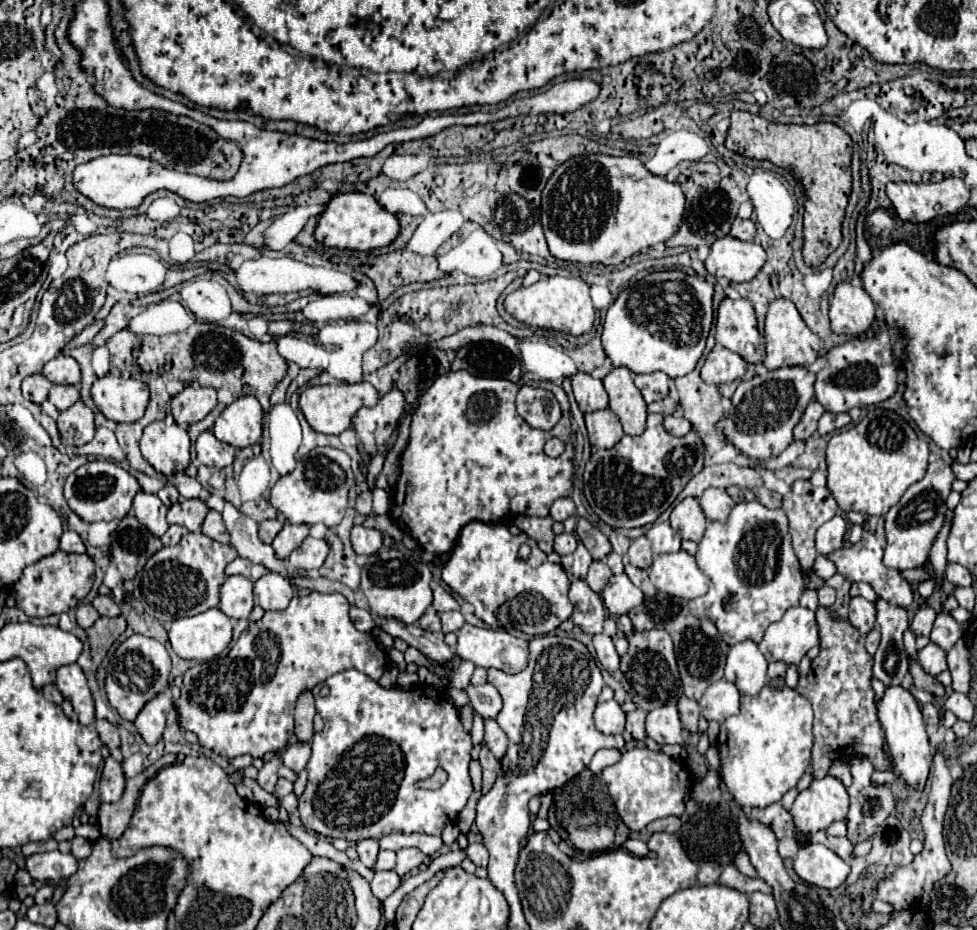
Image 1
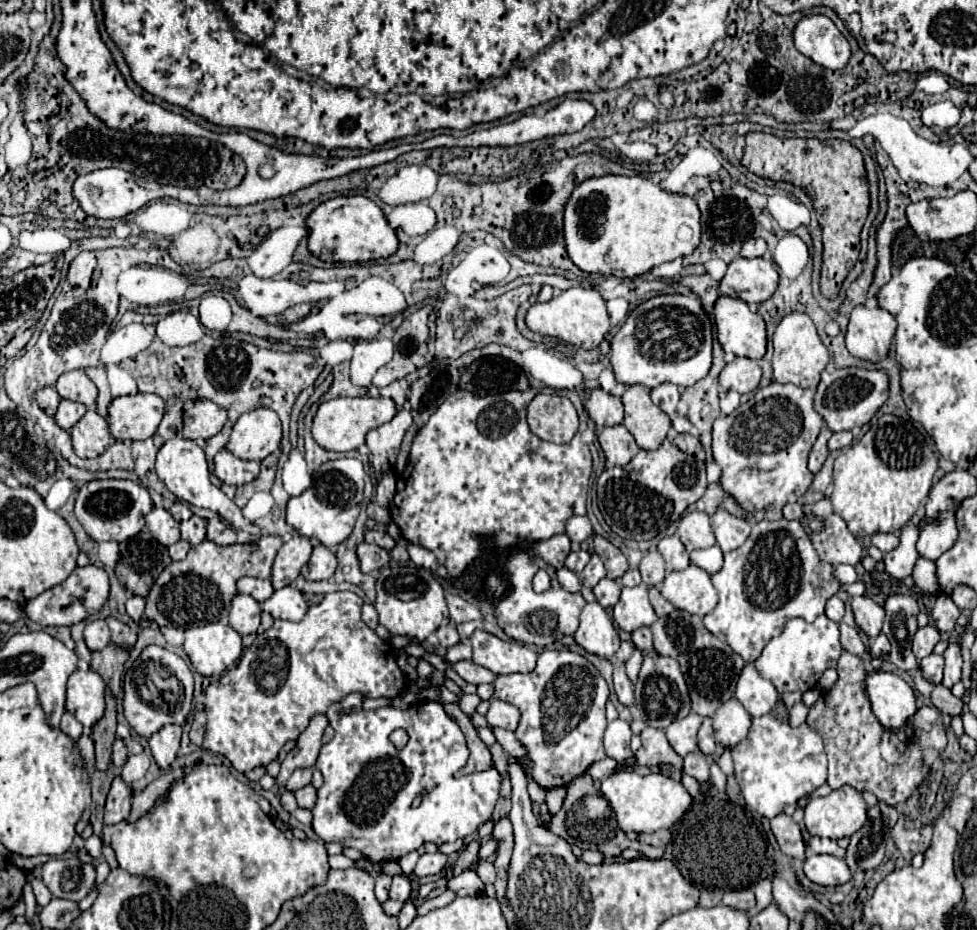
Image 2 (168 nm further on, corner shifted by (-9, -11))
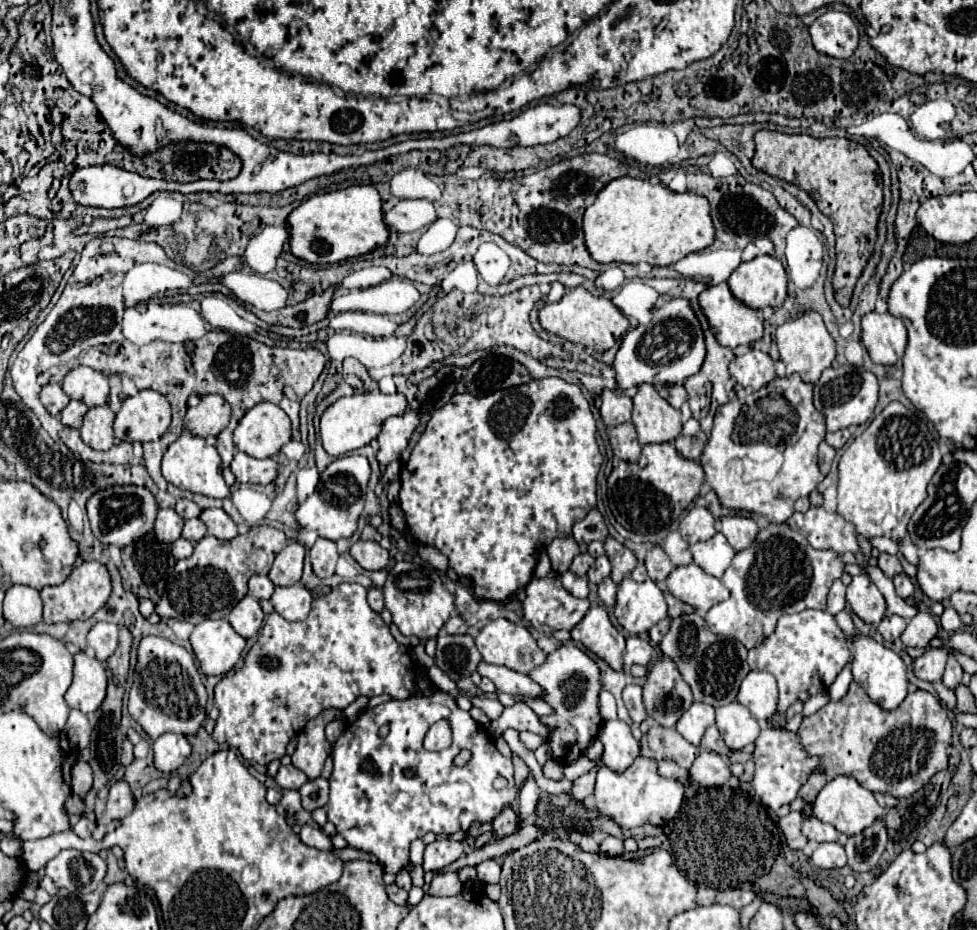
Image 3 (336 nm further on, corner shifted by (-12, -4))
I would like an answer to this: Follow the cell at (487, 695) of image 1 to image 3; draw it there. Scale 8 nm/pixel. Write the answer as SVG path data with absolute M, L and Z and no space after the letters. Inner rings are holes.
M522 702L514 704L514 706L510 706L510 708L504 708L504 712L502 712L496 720L492 720L492 724L490 724L490 734L492 734L494 738L498 738L498 736L502 736L504 730L508 730L508 728L514 728L514 730L518 730L518 732L528 730L528 732L538 734L538 736L544 738L544 740L548 740L548 734L550 734L550 726L546 726L546 724L540 720L540 716L538 716L530 706L526 706L526 704L522 704Z

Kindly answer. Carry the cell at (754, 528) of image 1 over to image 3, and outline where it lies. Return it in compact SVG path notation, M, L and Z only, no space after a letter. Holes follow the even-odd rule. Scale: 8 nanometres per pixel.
M770 524L768 528L760 530L758 538L750 548L734 556L730 568L722 578L722 584L730 590L730 598L708 610L706 624L718 636L730 636L740 640L746 648L754 648L774 632L780 616L788 612L802 612L806 608L824 610L828 588L836 578L842 576L842 568L844 568L844 562L838 558L834 550L816 550L804 540L804 536L800 536L800 532L788 528L786 524Z

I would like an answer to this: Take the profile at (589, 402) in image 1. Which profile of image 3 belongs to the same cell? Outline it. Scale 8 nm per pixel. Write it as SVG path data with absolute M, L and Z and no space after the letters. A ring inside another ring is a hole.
M604 390L602 396L600 396L600 400L602 400L600 414L602 414L604 424L608 428L618 426L618 424L630 420L630 414L632 414L632 398L628 398L622 392L616 392L616 390Z

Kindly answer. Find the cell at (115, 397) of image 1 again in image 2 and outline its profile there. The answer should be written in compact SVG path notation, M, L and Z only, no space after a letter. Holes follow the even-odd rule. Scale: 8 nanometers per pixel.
M137 393L115 397L109 405L109 429L115 439L149 439L163 417L165 401L159 395Z

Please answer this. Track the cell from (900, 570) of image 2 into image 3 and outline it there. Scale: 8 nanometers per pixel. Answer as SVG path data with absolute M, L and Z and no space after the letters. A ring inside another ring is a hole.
M880 554L878 556L878 568L888 576L888 578L894 578L896 574L902 572L902 564L898 562L898 558L890 556L890 554Z

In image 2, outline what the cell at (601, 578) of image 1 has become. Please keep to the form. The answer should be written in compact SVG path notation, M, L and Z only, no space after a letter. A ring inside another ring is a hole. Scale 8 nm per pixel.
M601 579L595 587L593 587L593 593L595 593L595 599L607 609L607 607L613 607L621 595L621 587L615 579Z

